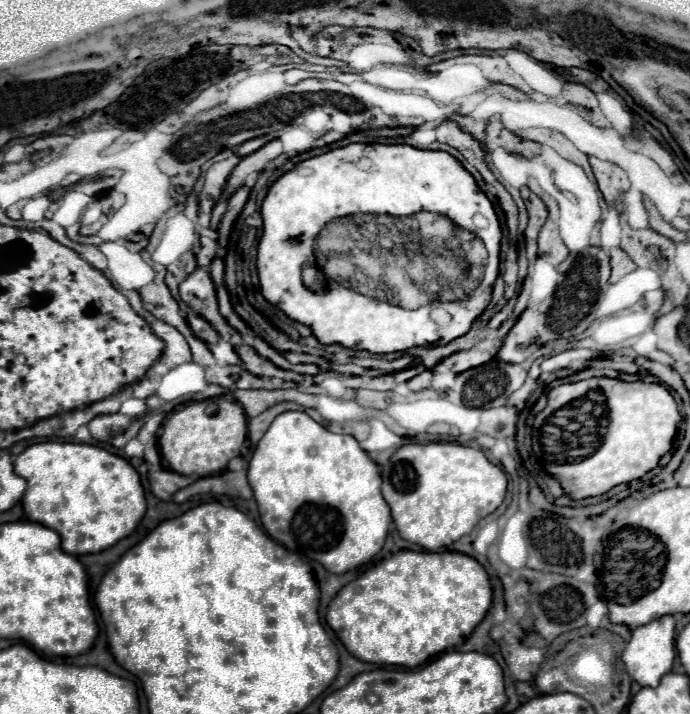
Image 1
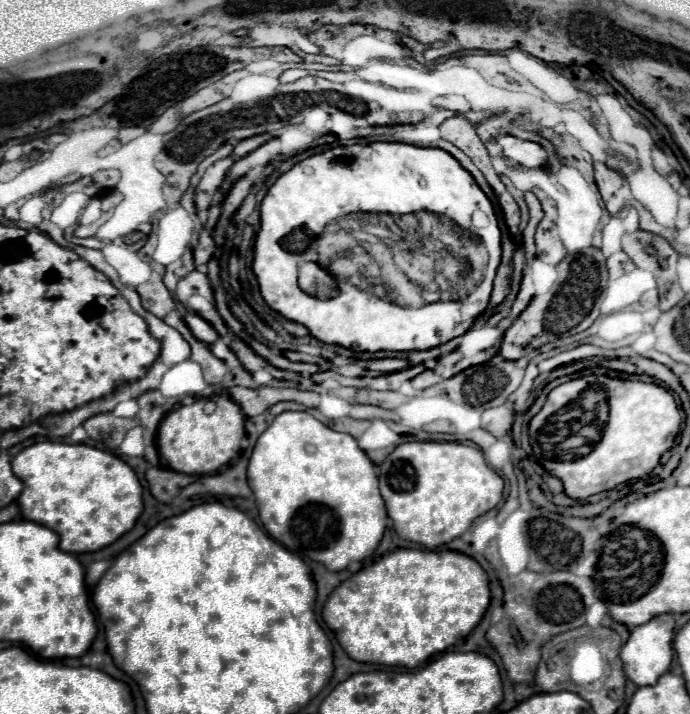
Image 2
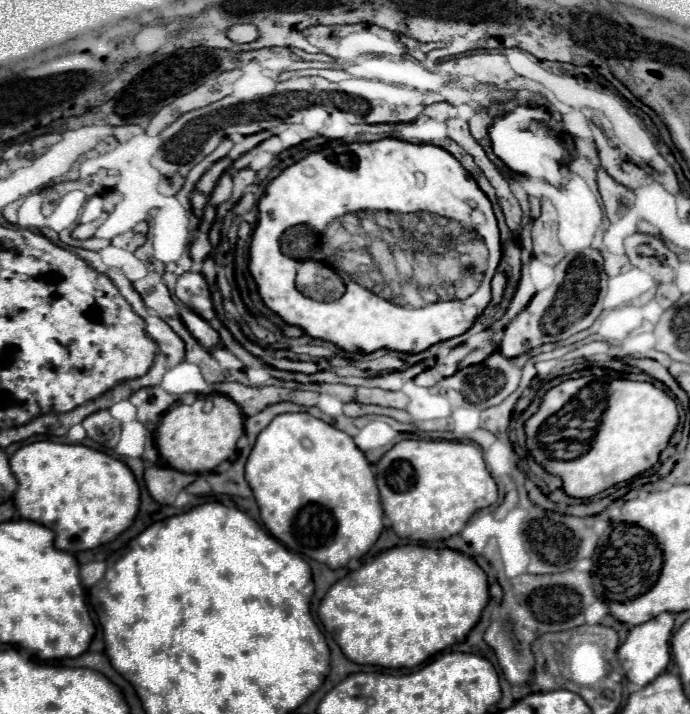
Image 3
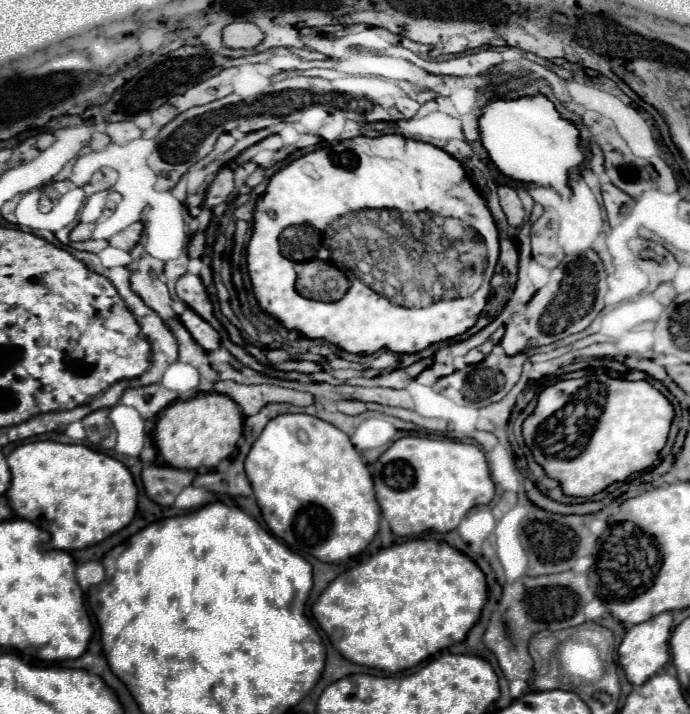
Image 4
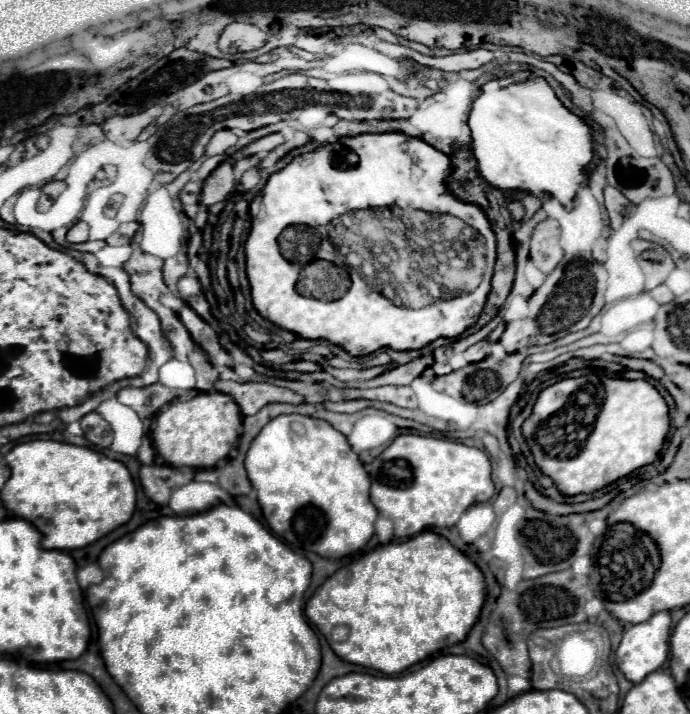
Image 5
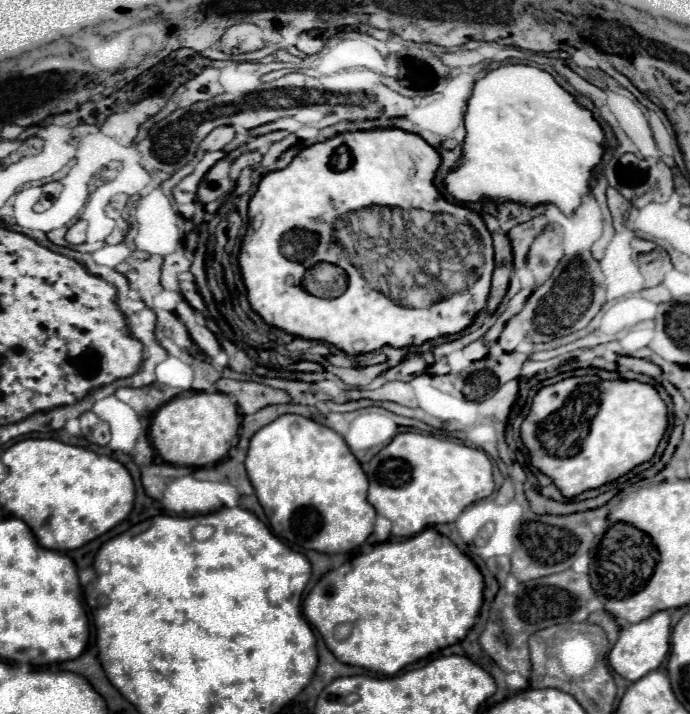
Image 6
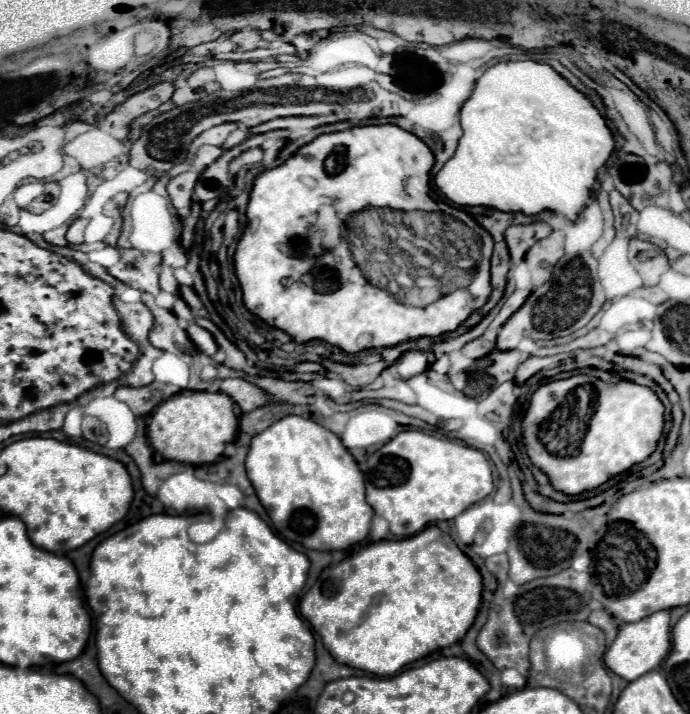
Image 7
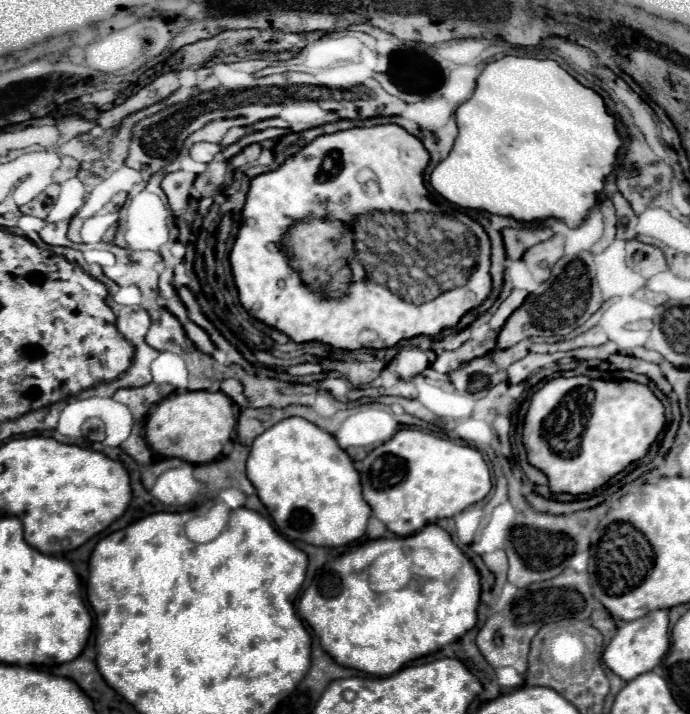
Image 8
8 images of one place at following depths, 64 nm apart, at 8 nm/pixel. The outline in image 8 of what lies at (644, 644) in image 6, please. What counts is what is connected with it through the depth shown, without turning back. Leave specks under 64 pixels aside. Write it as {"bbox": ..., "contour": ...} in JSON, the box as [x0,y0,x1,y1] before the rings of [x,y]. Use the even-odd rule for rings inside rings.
{"bbox":[602,610,670,680],"contour":[[[654,610],[638,620],[632,622],[624,622],[616,636],[610,640],[610,644],[606,646],[602,660],[604,664],[622,680],[634,680],[636,676],[654,670],[660,660],[664,658],[664,654],[670,648],[670,636],[668,636],[668,614],[666,610]]]}

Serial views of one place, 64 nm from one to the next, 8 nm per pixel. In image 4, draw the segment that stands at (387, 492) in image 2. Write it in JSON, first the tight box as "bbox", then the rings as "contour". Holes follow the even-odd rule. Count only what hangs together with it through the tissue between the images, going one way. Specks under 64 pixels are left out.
{"bbox":[372,436,494,538],"contour":[[[404,436],[396,440],[372,466],[376,502],[382,516],[390,522],[390,528],[400,538],[420,538],[432,532],[454,530],[466,512],[478,504],[488,504],[494,498],[494,482],[490,480],[488,462],[484,452],[474,444],[462,444],[448,438],[424,438],[424,436]]]}

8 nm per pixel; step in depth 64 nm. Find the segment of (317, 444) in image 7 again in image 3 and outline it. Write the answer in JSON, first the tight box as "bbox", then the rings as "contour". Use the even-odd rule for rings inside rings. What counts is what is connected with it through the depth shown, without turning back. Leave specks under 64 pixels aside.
{"bbox":[246,412,384,568],"contour":[[[306,412],[280,414],[260,432],[246,462],[246,480],[270,534],[284,542],[292,552],[314,558],[330,568],[346,566],[348,560],[364,556],[384,528],[384,512],[380,508],[370,462],[346,432],[336,430]]]}

